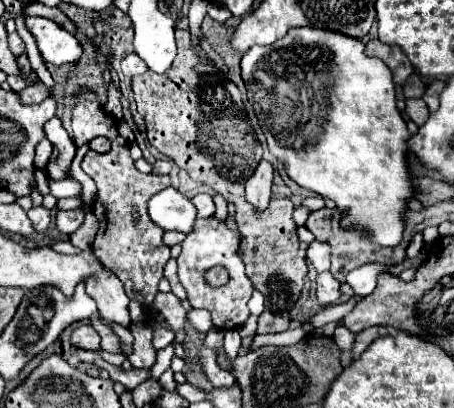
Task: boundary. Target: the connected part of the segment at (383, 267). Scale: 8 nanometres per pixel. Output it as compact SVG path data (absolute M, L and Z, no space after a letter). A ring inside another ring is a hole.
M387 263L359 265L359 267L355 267L353 271L347 273L347 283L353 287L355 295L369 295L375 289L377 277L383 275L383 273L389 273L393 267L397 267L397 265L395 263L393 265L387 265Z

